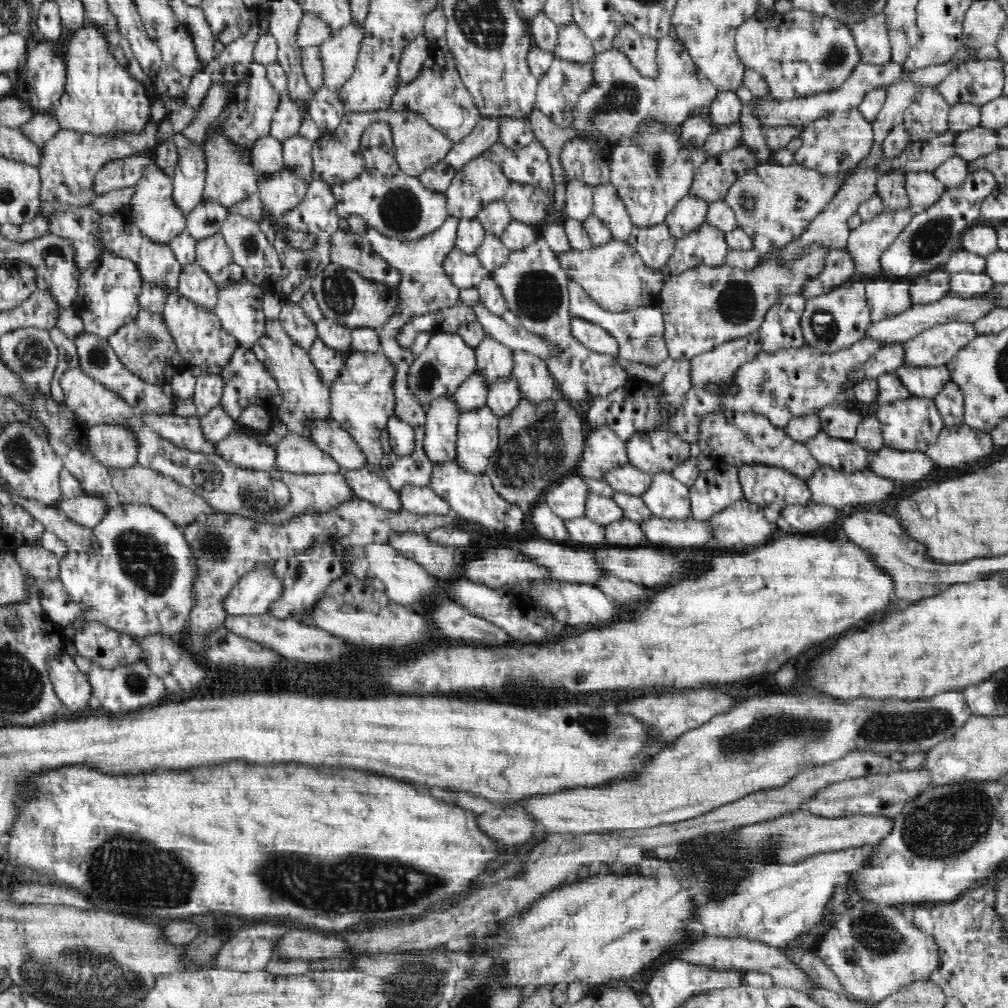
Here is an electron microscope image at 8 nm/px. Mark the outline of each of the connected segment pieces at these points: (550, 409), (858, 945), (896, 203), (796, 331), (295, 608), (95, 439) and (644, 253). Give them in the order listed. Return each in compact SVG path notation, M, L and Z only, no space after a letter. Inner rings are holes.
M558 394L540 406L522 399L508 416L499 419L497 449L489 458L485 474L502 500L524 510L532 509L543 502L550 488L577 472L586 430L576 409Z
M854 901L838 916L832 926L825 929L823 936L824 938L819 940L816 954L840 977L844 989L861 998L863 1003L880 1002L882 998L895 993L910 981L928 979L930 973L938 966L937 948L933 939L916 930L910 918L897 906L872 901Z
M892 172L892 174L880 176L875 187L881 198L885 210L898 212L910 207L909 196L904 189L905 174L908 172Z
M801 294L779 296L772 304L757 330L761 340L761 352L774 354L778 350L800 348L805 342L800 328L805 299Z
M322 543L300 553L276 560L272 568L274 576L281 582L281 593L272 601L267 613L276 618L290 618L302 623L306 616L316 610L316 604L322 600L327 586L333 580L344 575L341 560L334 555L329 544Z
M96 424L83 430L87 450L100 466L106 466L110 474L136 464L137 444L129 430L111 424Z
M662 222L650 228L634 226L628 244L640 254L646 267L662 272L661 269L666 267L674 253L676 239L670 235L668 227Z

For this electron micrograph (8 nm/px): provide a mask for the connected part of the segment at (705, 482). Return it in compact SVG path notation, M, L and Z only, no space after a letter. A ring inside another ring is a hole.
M722 461L715 462L712 469L700 472L694 486L690 486L690 517L709 520L734 502L744 499L744 496L738 467Z

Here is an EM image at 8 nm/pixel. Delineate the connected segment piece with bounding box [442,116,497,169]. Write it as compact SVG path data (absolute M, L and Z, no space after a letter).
M484 117L477 125L458 142L453 143L442 163L455 169L481 154L497 142L497 117Z

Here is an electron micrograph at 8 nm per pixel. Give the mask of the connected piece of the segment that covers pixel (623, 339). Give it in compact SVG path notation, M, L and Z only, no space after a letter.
M570 282L568 284L571 297L570 313L573 318L587 320L605 328L610 335L618 339L620 356L626 360L644 363L656 367L666 358L670 357L668 343L666 343L666 325L664 324L663 313L658 306L639 307L634 311L610 312L602 309L596 302L593 302L583 287Z

